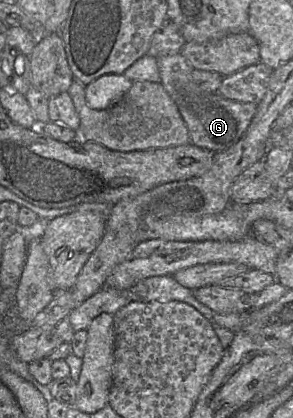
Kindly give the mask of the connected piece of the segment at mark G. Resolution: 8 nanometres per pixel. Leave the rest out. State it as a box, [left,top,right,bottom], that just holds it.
[157,52,257,154]

